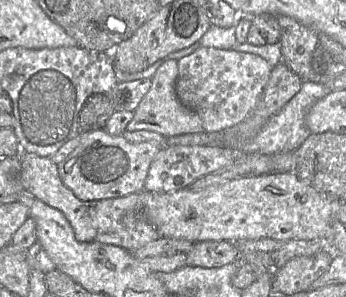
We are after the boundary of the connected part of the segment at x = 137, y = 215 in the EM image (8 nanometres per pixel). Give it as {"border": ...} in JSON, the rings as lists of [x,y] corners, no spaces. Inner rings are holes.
{"border":[[[21,152],[19,157],[22,165],[22,184],[26,192],[61,211],[70,222],[78,241],[111,244],[132,253],[161,237],[145,215],[147,201],[150,200],[153,192],[143,189],[124,197],[83,201],[63,184],[58,164],[51,158],[25,152]]]}

